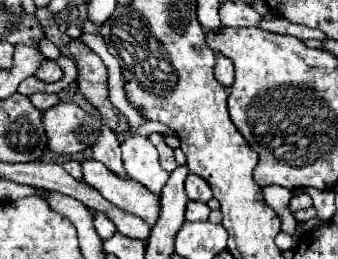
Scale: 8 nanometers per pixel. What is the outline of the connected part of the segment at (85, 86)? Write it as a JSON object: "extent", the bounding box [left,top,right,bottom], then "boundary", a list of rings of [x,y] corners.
{"extent":[67,39,119,131],"boundary":[[[69,39],[67,49],[77,63],[77,85],[81,95],[101,113],[111,131],[119,125],[115,105],[109,101],[109,75],[99,55],[95,55],[81,39]]]}

